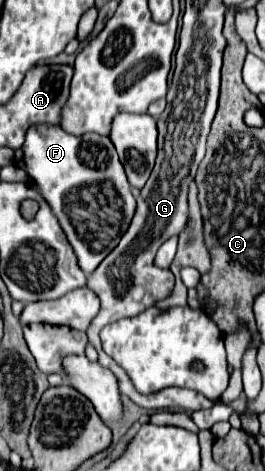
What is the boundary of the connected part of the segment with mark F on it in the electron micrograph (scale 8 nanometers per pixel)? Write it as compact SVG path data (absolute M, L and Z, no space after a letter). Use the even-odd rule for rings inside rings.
M34 125L26 131L26 141L22 145L22 167L40 187L42 197L52 207L58 217L70 247L76 253L78 265L86 275L90 275L102 259L116 247L118 239L130 225L130 219L136 209L136 199L130 191L130 183L126 179L124 167L118 159L118 153L108 137L98 133L86 133L82 137L66 133L60 125Z

